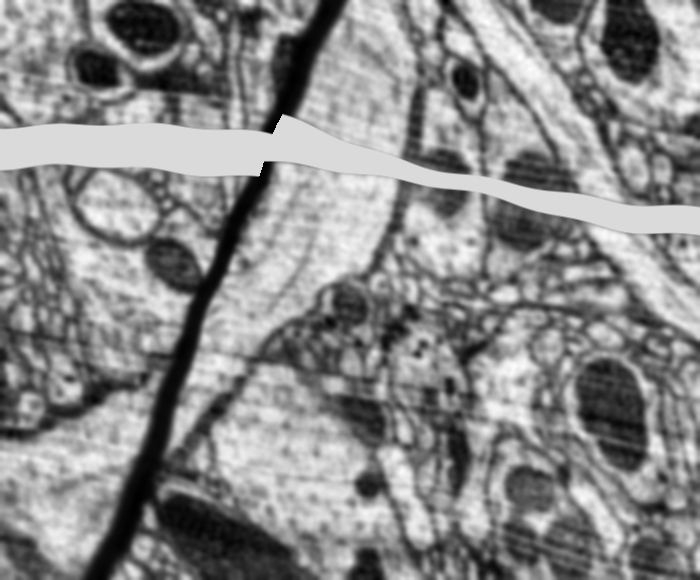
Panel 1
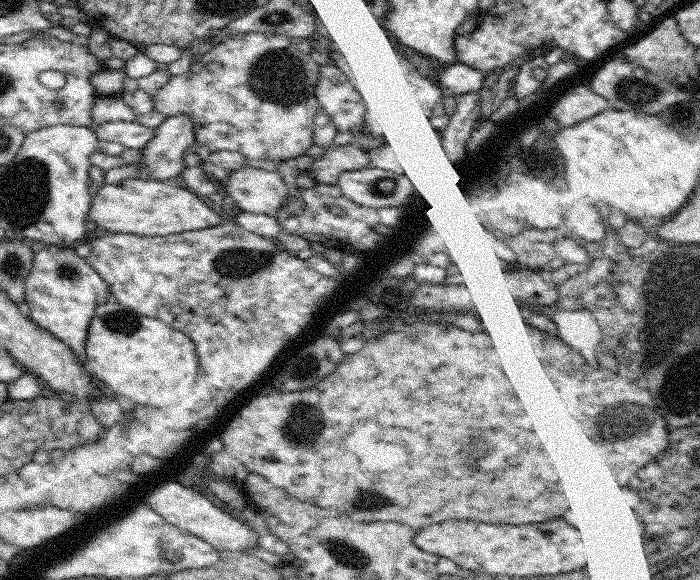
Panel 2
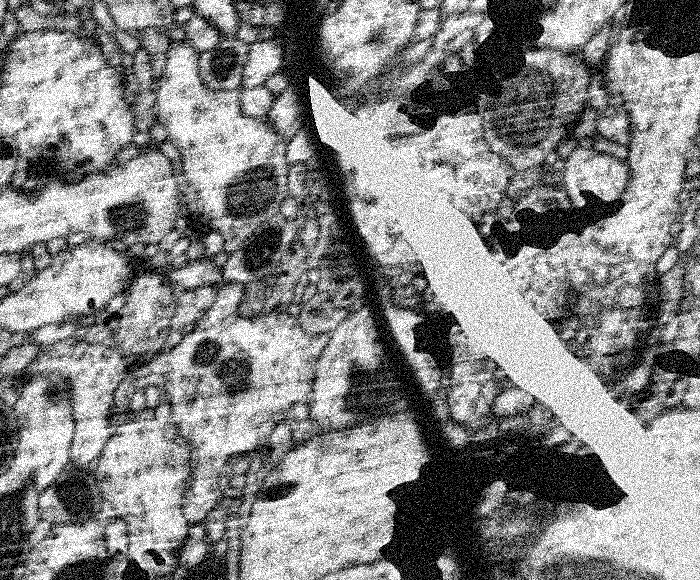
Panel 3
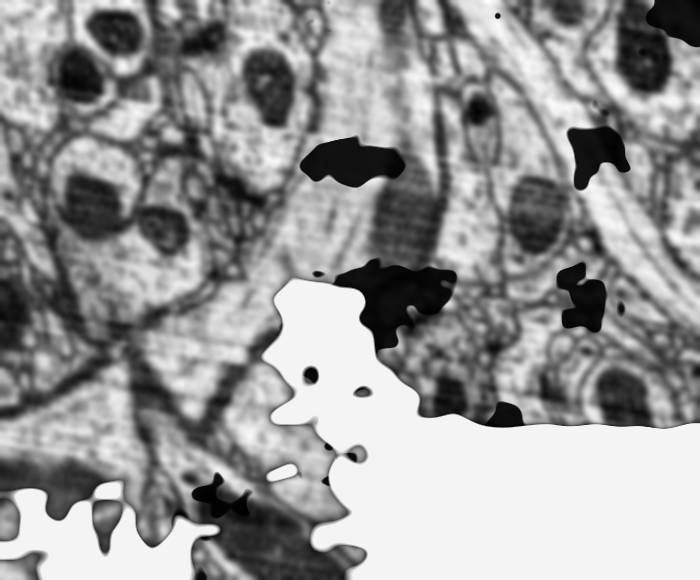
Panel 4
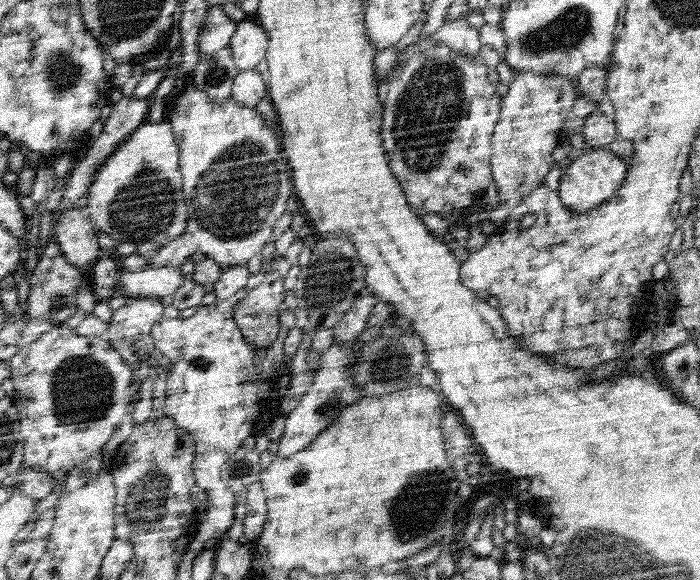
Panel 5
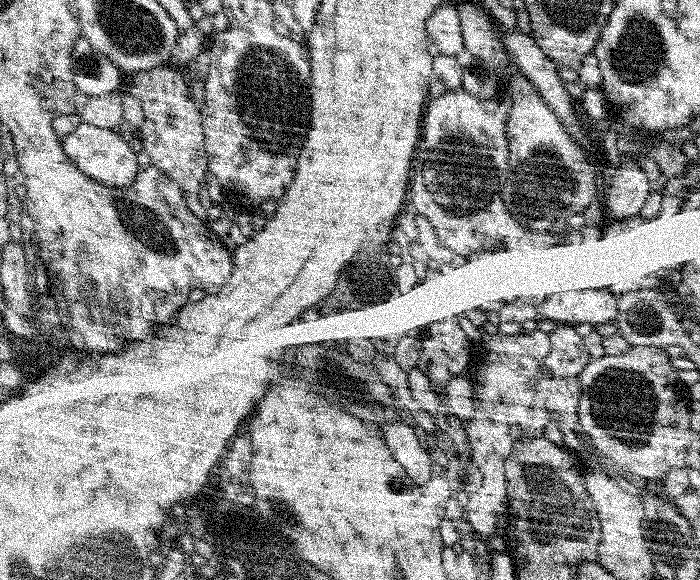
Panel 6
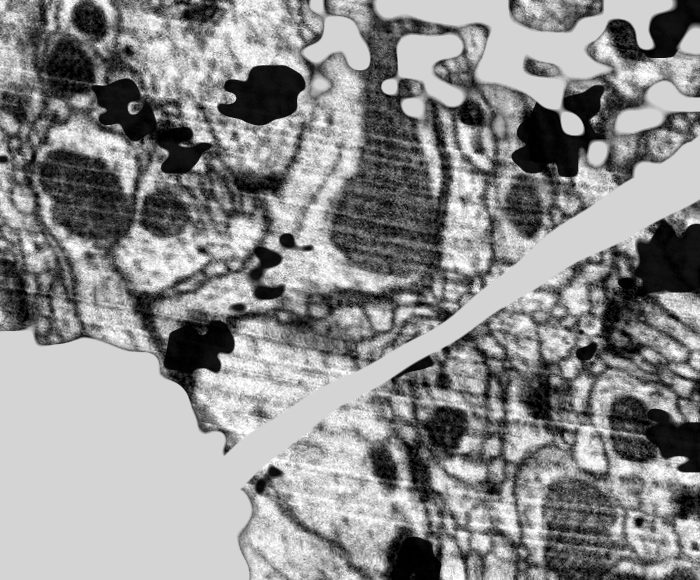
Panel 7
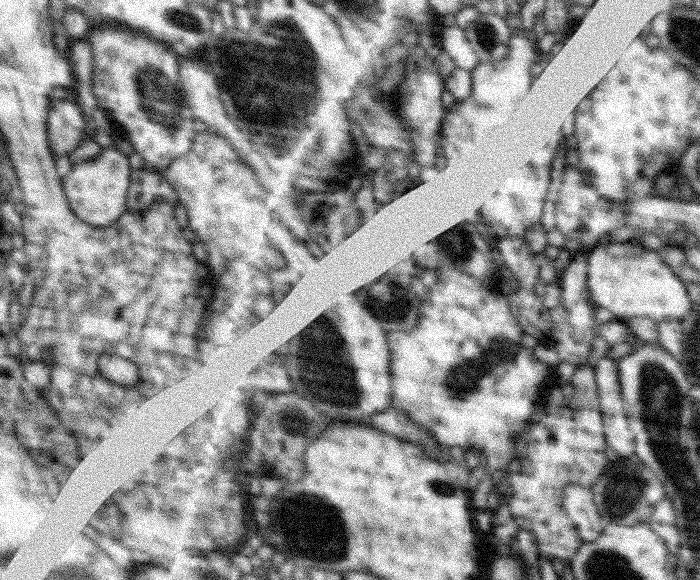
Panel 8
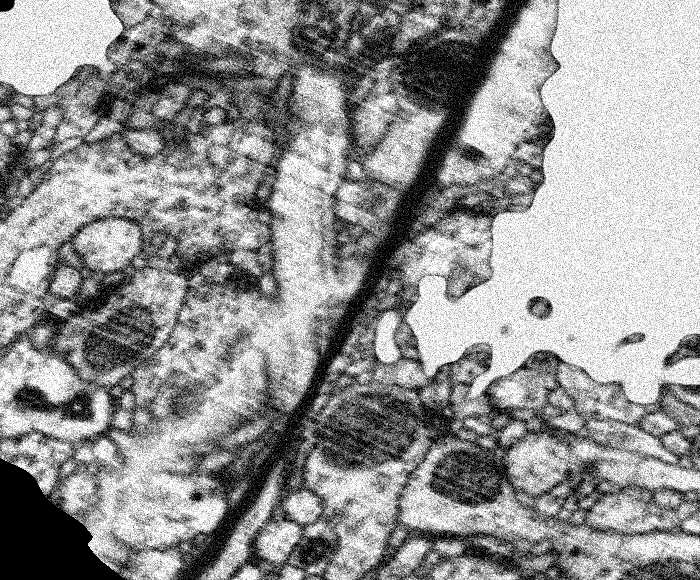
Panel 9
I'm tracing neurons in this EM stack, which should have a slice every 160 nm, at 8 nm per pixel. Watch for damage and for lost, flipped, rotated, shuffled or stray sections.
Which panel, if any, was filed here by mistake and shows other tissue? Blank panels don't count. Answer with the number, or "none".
2

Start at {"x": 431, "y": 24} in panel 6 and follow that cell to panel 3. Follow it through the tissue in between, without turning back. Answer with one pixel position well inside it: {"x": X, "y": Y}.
{"x": 264, "y": 62}

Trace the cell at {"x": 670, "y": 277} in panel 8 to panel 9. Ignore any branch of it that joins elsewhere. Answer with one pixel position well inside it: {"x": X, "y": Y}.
{"x": 540, "y": 460}

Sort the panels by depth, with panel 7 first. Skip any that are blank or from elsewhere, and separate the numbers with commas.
7, 4, 1, 6, 5, 9, 3, 8

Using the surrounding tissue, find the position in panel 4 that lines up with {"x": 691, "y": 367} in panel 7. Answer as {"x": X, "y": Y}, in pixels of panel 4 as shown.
{"x": 680, "y": 353}

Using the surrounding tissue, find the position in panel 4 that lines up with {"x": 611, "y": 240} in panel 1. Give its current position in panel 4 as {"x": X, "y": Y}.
{"x": 619, "y": 231}

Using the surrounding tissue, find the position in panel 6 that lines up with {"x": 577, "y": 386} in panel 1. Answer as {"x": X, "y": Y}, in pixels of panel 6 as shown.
{"x": 594, "y": 392}

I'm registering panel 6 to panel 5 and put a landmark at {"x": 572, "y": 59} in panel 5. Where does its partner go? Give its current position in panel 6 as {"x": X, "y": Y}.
{"x": 124, "y": 46}

